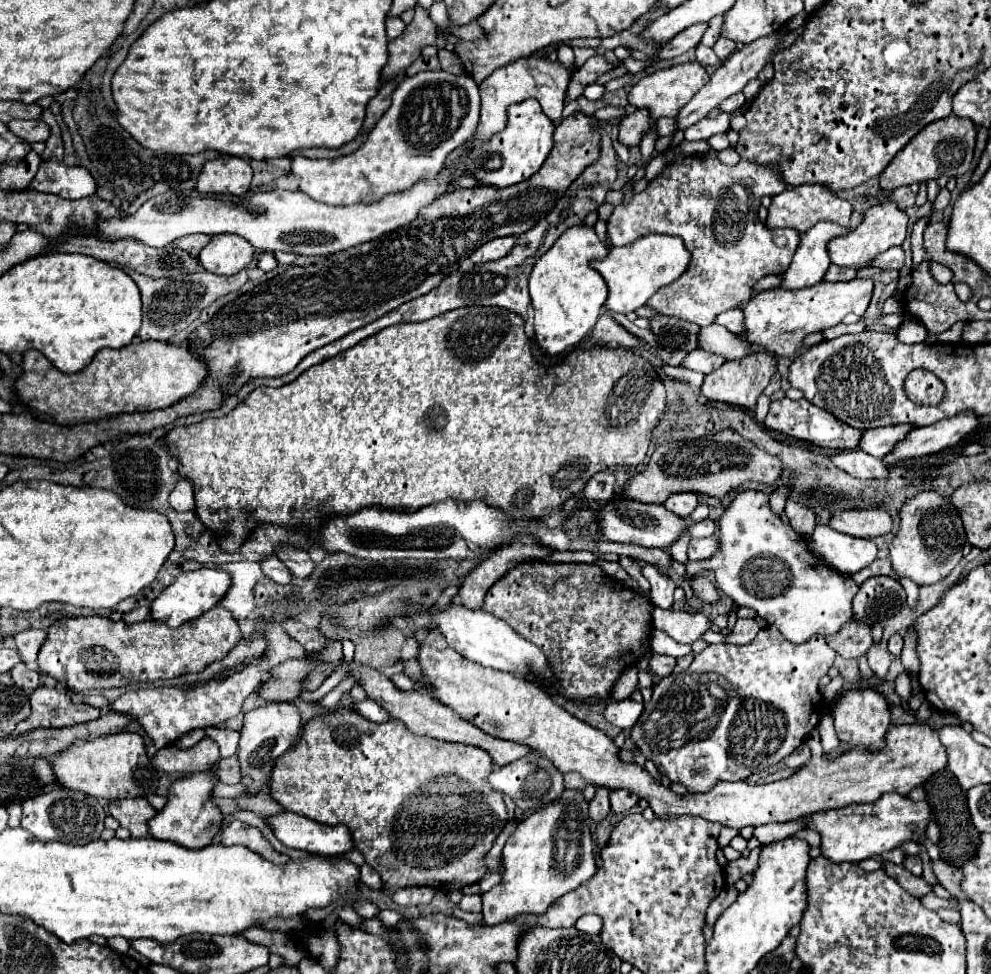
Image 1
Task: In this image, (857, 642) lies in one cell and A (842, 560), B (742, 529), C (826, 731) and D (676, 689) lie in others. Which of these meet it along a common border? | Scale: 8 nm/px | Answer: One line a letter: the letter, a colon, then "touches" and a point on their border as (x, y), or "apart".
A: apart
B: touches (838, 628)
C: apart
D: touches (830, 646)

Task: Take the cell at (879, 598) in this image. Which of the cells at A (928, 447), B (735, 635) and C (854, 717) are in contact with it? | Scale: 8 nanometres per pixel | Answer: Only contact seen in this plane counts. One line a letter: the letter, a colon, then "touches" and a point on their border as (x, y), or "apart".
A: apart
B: apart
C: apart

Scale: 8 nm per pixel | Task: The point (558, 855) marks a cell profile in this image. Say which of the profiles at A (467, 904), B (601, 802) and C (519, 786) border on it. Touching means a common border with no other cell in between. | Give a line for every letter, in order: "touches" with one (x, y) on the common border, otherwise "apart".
A: touches (482, 903)
B: touches (588, 812)
C: touches (546, 805)

